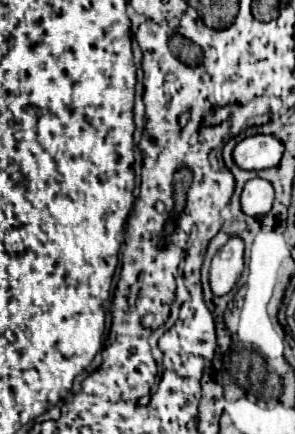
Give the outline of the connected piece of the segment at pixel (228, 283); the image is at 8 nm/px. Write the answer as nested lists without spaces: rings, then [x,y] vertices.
[[[229,238],[229,242],[215,254],[209,270],[209,284],[215,296],[231,292],[243,270],[243,240]]]

